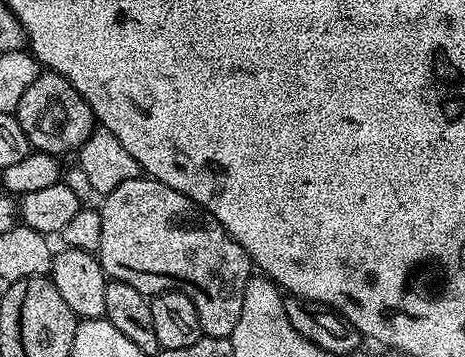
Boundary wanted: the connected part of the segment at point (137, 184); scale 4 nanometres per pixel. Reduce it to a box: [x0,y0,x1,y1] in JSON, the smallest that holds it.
[97,176,253,338]

